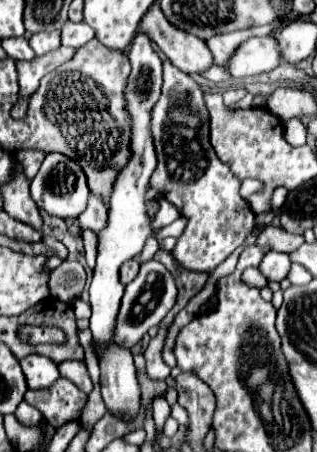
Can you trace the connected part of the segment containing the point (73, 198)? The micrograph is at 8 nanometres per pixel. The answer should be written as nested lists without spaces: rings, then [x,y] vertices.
[[[50,152],[46,154],[36,178],[30,184],[30,194],[44,212],[60,216],[60,218],[76,218],[84,212],[90,190],[88,190],[82,168],[74,160],[62,156],[60,152]]]

